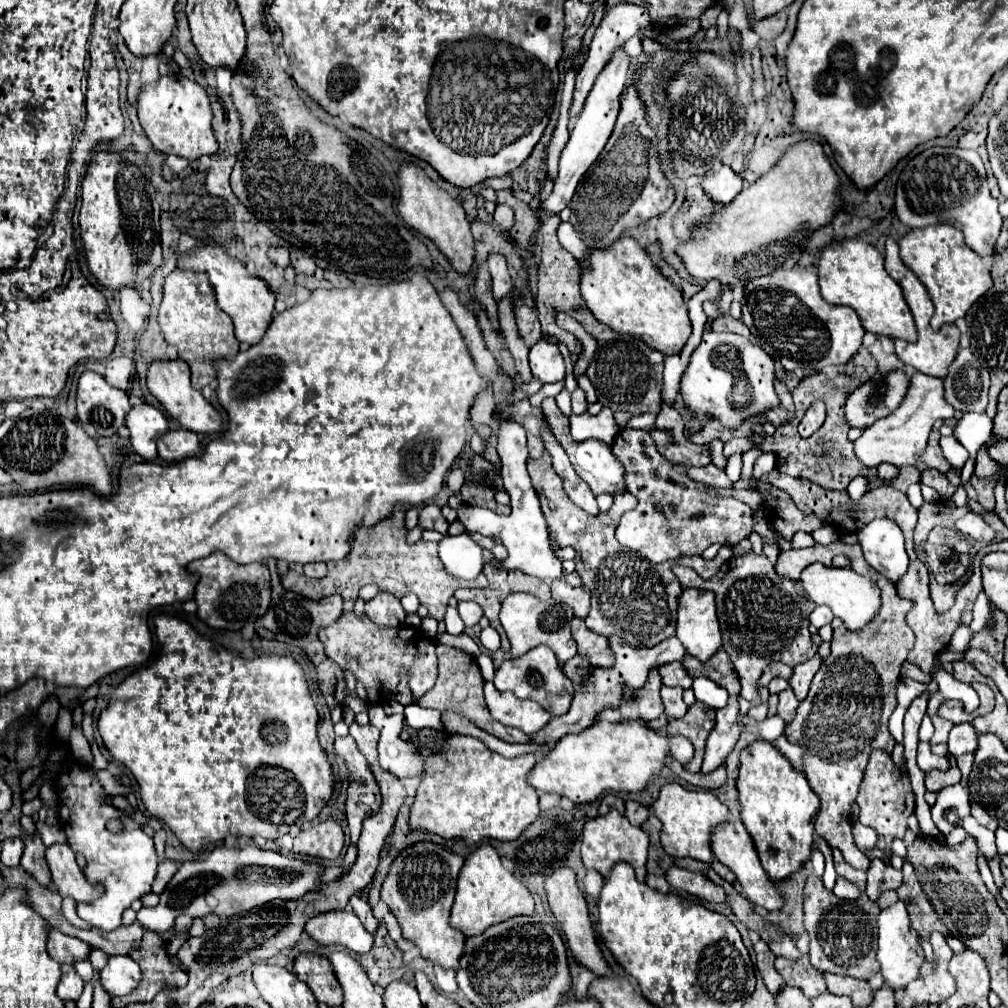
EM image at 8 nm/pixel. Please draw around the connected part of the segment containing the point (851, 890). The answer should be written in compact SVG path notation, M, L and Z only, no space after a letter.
M844 877L836 879L836 885L834 885L832 891L840 899L858 899L860 897L860 889L854 883L850 883L848 879L844 879Z

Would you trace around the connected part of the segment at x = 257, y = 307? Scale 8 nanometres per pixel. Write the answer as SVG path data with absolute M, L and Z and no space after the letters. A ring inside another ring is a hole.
M210 243L188 255L182 255L178 261L178 267L208 273L210 283L216 293L218 307L232 317L234 329L236 329L236 339L240 343L256 345L264 337L264 333L272 321L272 313L274 313L274 293L268 289L268 285L262 279L250 275L240 261L230 259L222 247L218 247L216 243Z

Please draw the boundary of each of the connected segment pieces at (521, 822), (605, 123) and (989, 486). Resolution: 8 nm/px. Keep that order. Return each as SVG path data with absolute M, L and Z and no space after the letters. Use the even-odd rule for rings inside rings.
M452 735L448 737L442 753L426 757L426 769L424 769L426 775L418 785L418 791L410 809L410 825L414 829L438 833L444 839L464 839L466 845L478 845L482 839L514 841L540 815L538 791L532 789L532 785L528 785L528 773L534 769L536 763L538 763L538 757L534 753L506 759L490 751L480 739Z
M618 49L612 55L610 63L598 75L592 91L588 93L584 109L578 115L578 119L574 123L574 129L570 133L570 141L566 143L566 147L560 155L560 173L558 173L556 183L554 183L554 191L544 201L544 209L548 213L560 213L572 201L576 185L580 183L584 173L590 169L590 165L598 159L598 155L602 153L608 137L612 135L612 129L614 129L614 123L616 123L616 117L618 117L618 111L620 111L620 95L622 95L622 91L626 87L626 81L628 81L628 63L630 63L630 57L622 49Z
M972 475L970 483L978 491L980 505L984 509L988 509L988 511L994 511L994 487L996 487L996 481L994 479L978 479L976 475Z

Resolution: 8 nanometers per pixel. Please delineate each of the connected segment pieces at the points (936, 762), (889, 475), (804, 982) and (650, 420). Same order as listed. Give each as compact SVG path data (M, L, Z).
M918 743L918 767L922 771L932 771L932 769L940 769L940 771L946 771L950 767L948 763L948 757L940 757L940 755L934 755L932 749L930 749L930 743Z
M888 463L878 465L878 467L876 467L876 471L878 471L878 477L880 477L880 479L884 479L884 481L892 481L892 479L896 479L896 477L898 477L898 473L900 473L900 469L898 469L896 465L888 465Z
M804 955L800 961L788 961L788 959L778 957L776 959L776 969L784 977L786 985L794 985L794 987L802 989L802 993L808 999L814 999L816 995L826 991L824 977L822 977L820 971L816 971L808 963L808 955Z
M646 413L646 415L632 417L632 419L628 421L628 427L636 427L636 429L640 429L640 431L648 431L648 433L652 433L652 429L654 429L654 421L656 421L656 415Z

